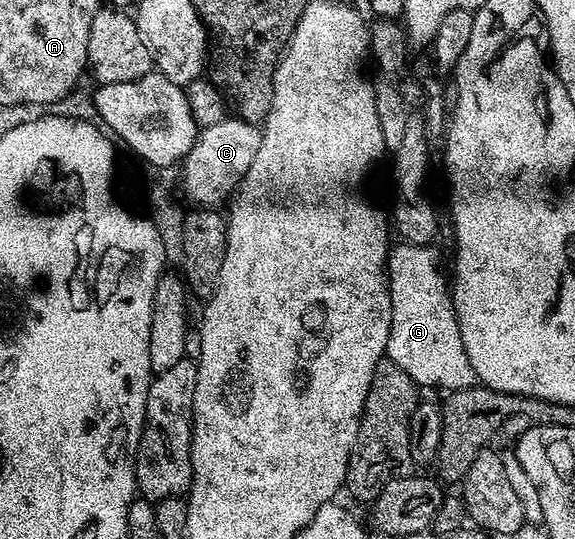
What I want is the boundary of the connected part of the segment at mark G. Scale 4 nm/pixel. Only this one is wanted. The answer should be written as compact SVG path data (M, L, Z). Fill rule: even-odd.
M399 243L387 258L390 291L390 335L386 358L414 379L416 386L440 385L443 391L473 385L471 360L463 346L449 281L439 270L439 257L428 245Z

